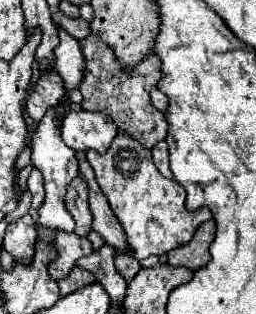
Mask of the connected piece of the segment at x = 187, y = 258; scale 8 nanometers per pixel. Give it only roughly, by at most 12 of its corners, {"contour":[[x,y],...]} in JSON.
{"contour":[[214,221],[202,223],[188,245],[168,253],[168,263],[192,271],[210,261]]}

